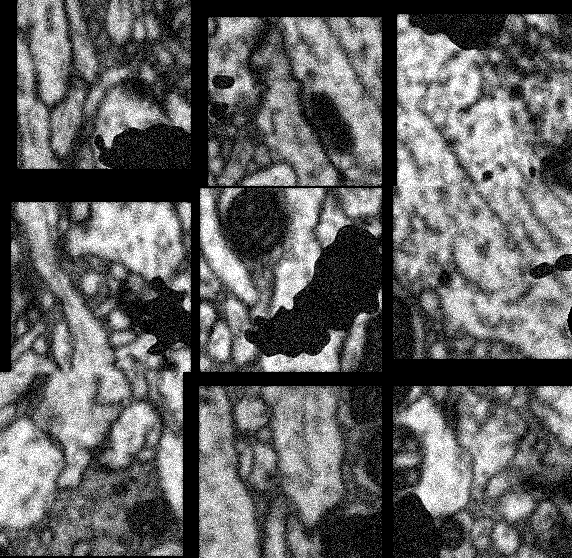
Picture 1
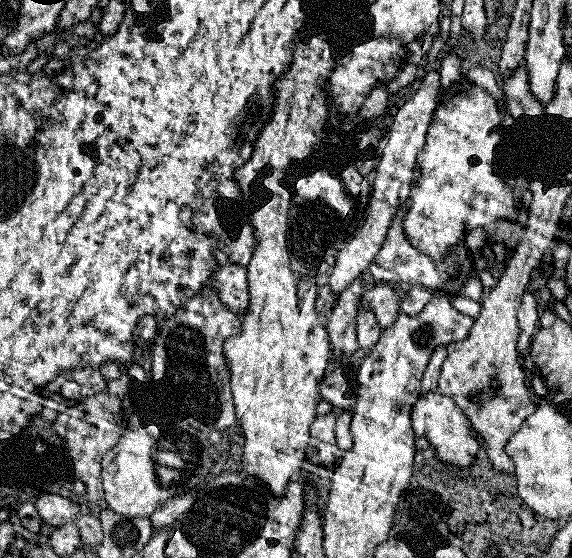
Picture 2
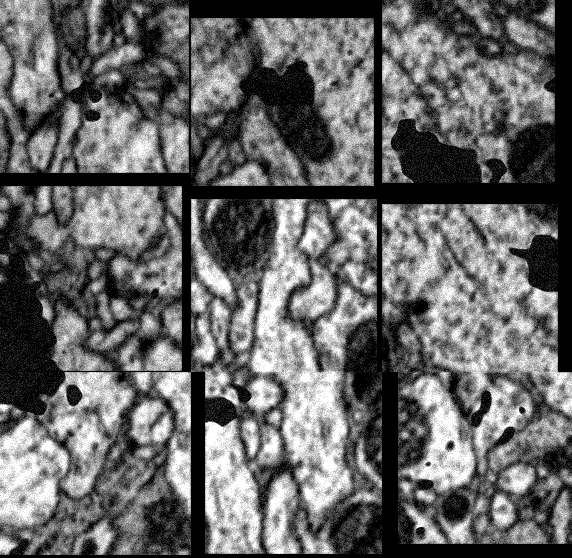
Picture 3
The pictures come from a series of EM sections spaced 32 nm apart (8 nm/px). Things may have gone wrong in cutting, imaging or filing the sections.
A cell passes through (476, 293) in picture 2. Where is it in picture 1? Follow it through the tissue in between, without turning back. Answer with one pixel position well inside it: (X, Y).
(118, 320)

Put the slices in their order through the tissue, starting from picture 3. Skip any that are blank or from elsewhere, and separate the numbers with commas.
3, 1, 2

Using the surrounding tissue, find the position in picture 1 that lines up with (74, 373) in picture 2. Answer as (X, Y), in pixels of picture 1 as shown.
(500, 345)

